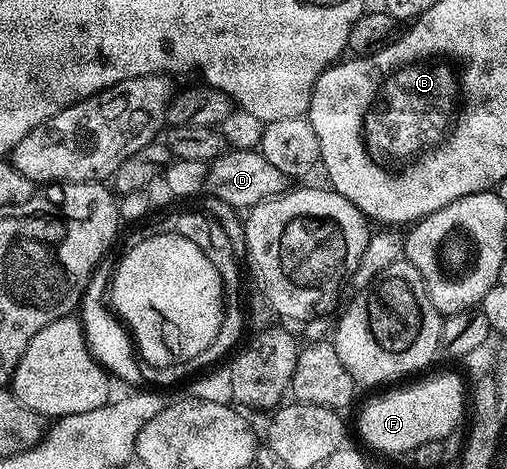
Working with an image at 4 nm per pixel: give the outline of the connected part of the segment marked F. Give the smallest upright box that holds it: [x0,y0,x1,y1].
[359,373,463,453]

